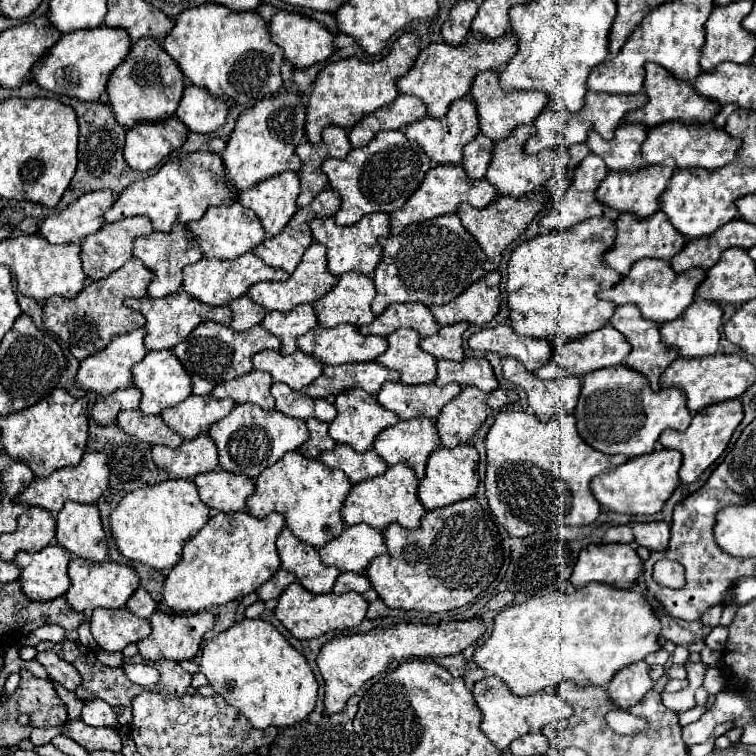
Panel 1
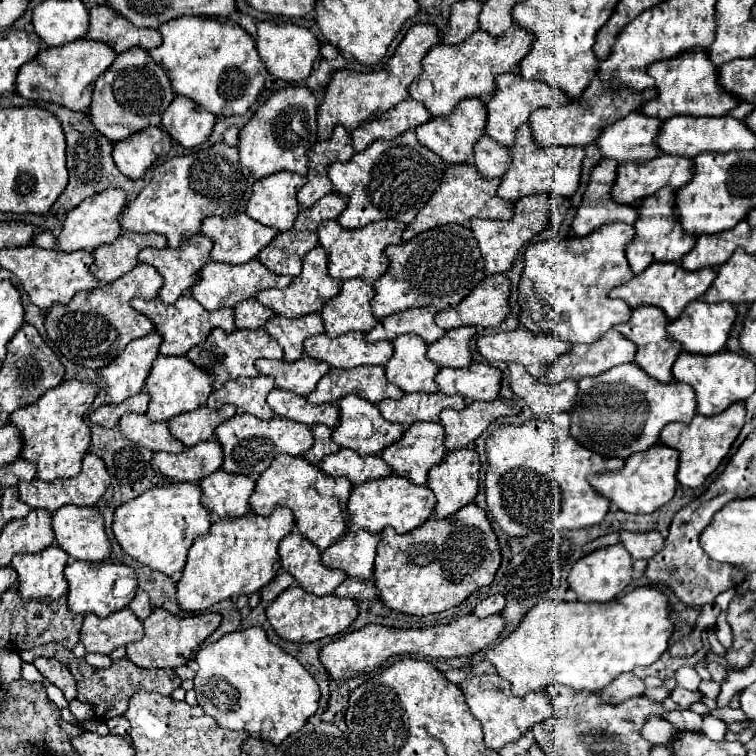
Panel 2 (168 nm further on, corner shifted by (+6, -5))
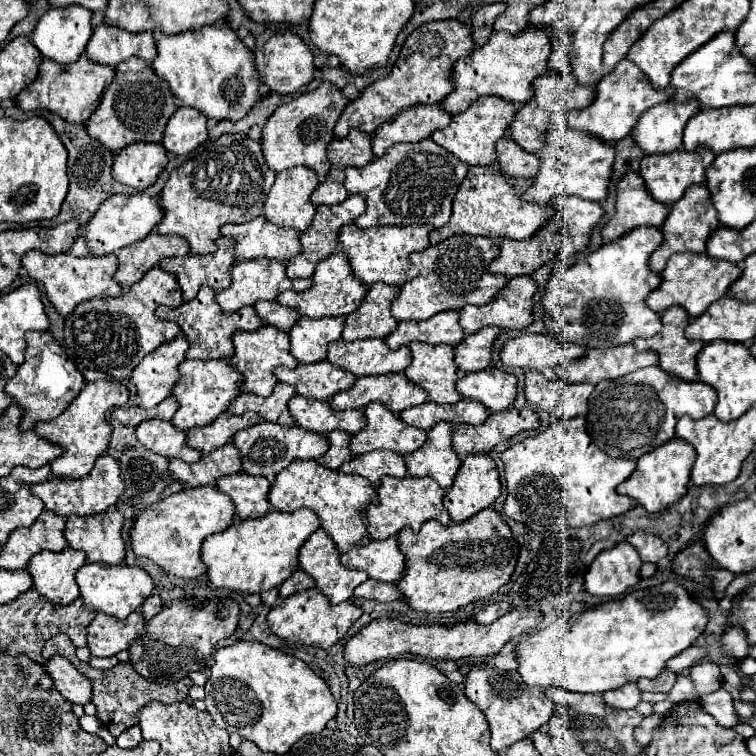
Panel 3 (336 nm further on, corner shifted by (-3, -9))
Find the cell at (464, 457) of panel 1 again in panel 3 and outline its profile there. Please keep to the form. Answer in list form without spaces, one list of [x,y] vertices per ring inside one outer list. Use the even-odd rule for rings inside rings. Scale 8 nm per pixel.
[[[472,454],[462,462],[442,504],[450,512],[452,522],[458,524],[492,506],[498,496],[500,480],[494,460],[488,454]]]

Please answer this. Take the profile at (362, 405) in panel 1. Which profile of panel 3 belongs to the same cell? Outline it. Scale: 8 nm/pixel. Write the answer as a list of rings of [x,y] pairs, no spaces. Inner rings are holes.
[[[372,402],[364,408],[366,426],[350,438],[352,454],[366,454],[372,450],[392,450],[408,454],[426,442],[426,430],[406,426],[384,404]]]

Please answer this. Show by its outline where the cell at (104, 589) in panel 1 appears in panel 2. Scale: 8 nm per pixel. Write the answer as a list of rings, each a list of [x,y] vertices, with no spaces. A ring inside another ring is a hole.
[[[75,560],[67,564],[65,578],[69,582],[69,610],[75,614],[97,614],[97,616],[109,616],[121,608],[125,608],[137,594],[137,574],[131,566],[115,564],[115,562],[81,562]]]

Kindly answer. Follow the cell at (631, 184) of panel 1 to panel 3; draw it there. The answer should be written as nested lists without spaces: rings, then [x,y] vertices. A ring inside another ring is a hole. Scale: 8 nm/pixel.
[[[676,150],[672,154],[644,156],[640,162],[640,176],[644,178],[648,194],[656,198],[656,202],[674,204],[676,200],[682,198],[688,186],[706,182],[706,168],[712,164],[712,160],[714,154],[708,154],[708,150],[696,150],[696,154],[684,154],[684,150]]]

